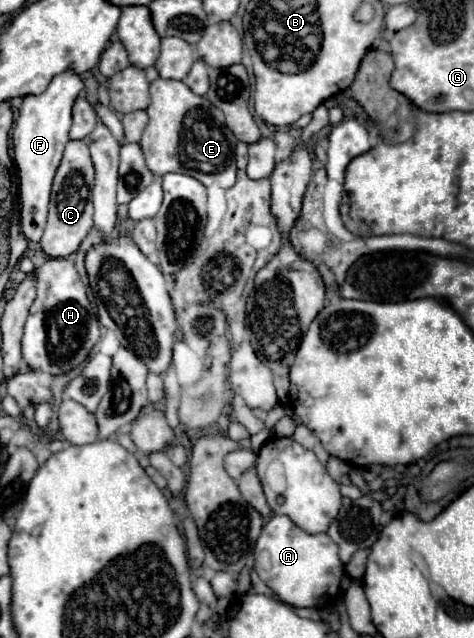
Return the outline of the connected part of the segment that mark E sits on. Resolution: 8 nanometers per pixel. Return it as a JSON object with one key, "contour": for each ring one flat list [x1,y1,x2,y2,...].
{"contour":[[157,79,151,83,149,125,139,141,145,163,155,177,165,173,187,173,203,185,217,183,223,189,235,185,235,135,227,129,225,117,209,99,197,97,185,83]]}

